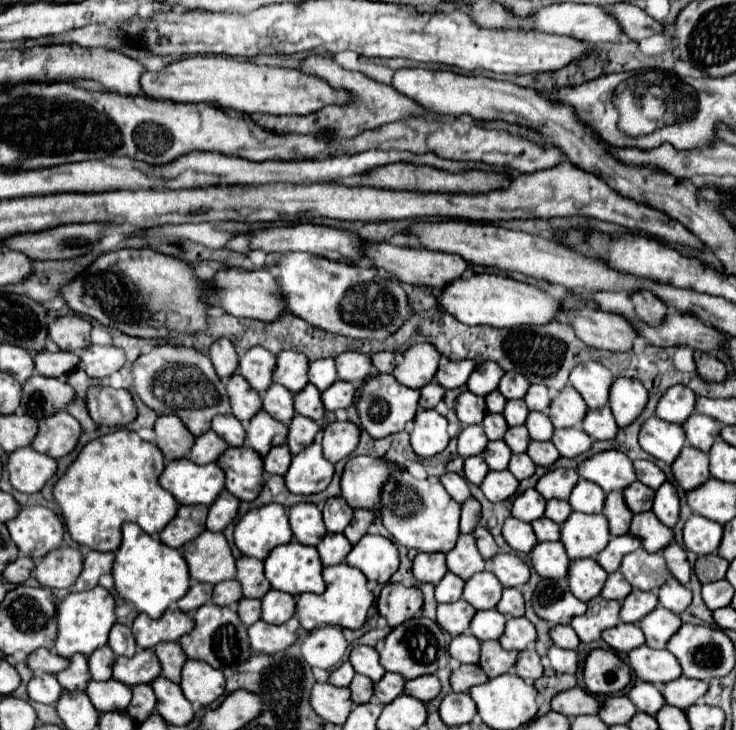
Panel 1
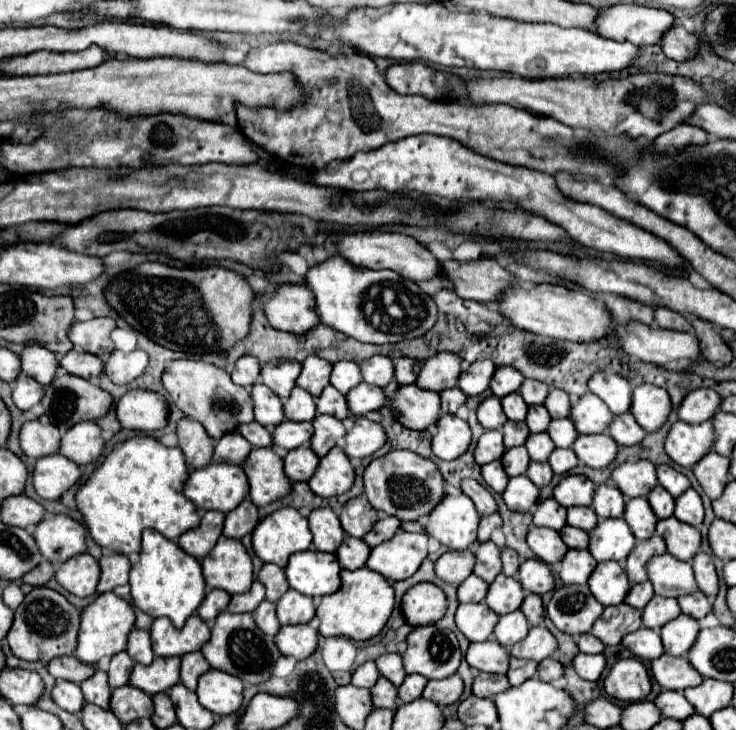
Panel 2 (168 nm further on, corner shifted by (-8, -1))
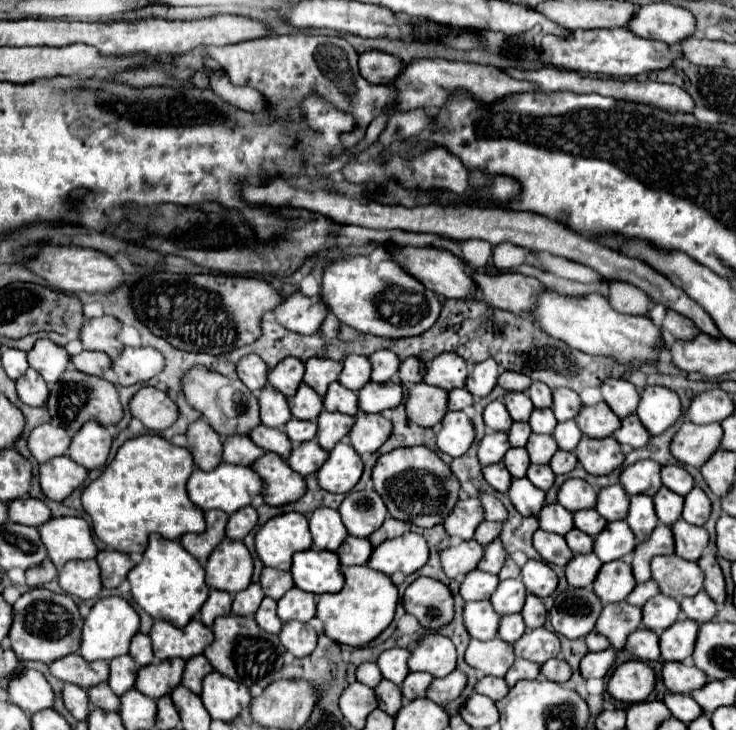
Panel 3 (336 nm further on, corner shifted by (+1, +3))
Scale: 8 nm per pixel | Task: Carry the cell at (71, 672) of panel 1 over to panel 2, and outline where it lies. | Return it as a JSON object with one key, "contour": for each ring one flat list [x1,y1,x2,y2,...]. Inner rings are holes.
{"contour":[[97,668,95,676,91,676,89,680,85,680,81,684,81,690,83,690,83,696,89,704,95,704,99,708,109,708,109,702,111,702,111,686,107,684,107,674,103,670]]}

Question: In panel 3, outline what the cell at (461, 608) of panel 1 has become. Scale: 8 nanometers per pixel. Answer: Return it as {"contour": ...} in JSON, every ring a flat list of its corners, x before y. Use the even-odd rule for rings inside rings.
{"contour":[[488,600,464,604,464,626,476,640,492,640,498,632,498,614]]}

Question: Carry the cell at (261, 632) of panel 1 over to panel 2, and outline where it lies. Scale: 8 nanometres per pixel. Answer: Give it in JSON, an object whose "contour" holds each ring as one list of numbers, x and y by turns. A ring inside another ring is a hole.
{"contour":[[307,624,297,626,281,626,279,634,275,636,275,644,285,656,293,656,297,660,309,658,311,652,317,648,317,630]]}

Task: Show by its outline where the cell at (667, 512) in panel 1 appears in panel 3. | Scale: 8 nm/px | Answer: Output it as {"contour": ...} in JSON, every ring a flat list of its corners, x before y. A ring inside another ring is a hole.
{"contour":[[700,488,690,490,684,496,684,508,682,508,682,518,690,524,696,526,704,526,704,522,710,516,710,500,706,498,706,494]]}

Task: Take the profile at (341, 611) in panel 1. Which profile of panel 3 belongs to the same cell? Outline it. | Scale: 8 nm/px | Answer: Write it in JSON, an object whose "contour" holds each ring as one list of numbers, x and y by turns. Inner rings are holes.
{"contour":[[346,566,344,568,344,588,336,594,318,596,316,616,324,624,324,634,338,644,348,644,354,648,366,646,374,640,394,618,398,590,390,578,368,566]]}

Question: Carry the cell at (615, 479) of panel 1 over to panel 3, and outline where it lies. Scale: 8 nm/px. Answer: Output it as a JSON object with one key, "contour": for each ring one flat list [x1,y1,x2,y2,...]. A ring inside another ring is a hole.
{"contour":[[640,460,632,466,622,468,620,472,620,484,624,486,624,490,632,496,632,494,656,494,658,488,662,486,662,480,658,478,658,470,662,466,658,466,654,460]]}

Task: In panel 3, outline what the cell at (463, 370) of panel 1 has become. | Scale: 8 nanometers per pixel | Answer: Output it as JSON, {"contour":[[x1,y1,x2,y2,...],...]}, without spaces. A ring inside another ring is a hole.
{"contour":[[492,358,474,364,474,368,468,372,468,378,466,378,468,392,478,398,486,396,496,386,498,374,500,374,500,368]]}

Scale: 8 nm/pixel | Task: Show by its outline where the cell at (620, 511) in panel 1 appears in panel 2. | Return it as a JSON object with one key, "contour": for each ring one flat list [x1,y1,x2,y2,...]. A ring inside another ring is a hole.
{"contour":[[631,498,625,506,625,516,627,524,631,526,633,534,637,540,647,540,655,534,655,514,651,514,651,506,647,506,645,498]]}

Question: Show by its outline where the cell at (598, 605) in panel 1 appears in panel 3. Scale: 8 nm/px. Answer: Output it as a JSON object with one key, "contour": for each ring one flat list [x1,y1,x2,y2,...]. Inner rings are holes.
{"contour":[[626,600,616,604,606,604,598,622,596,632,606,636,612,644,612,648,620,650,626,644,626,638,630,632,640,628,642,624,642,610,638,606,628,604]]}

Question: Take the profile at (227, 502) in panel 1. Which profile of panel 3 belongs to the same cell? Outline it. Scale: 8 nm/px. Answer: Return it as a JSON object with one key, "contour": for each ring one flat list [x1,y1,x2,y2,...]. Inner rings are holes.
{"contour":[[244,506,242,510,236,510,230,514,228,524,226,524,226,536,234,540,242,540,258,522,258,514,252,506]]}

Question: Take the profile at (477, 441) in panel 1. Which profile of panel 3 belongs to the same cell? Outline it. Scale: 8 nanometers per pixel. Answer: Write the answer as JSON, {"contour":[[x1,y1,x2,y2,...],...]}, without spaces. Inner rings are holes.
{"contour":[[488,430,484,434,484,438,478,442,478,460,482,466,488,464,496,464,502,460,502,454,506,454,506,450,510,448,510,444,506,442,506,434,504,432,492,432]]}

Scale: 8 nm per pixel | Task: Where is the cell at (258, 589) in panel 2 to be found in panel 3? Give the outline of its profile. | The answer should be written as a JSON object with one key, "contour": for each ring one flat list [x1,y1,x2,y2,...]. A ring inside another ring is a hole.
{"contour":[[250,584,246,590,234,594,232,612,238,616,254,616,254,610,258,610,258,602,262,602,264,594,260,584]]}

